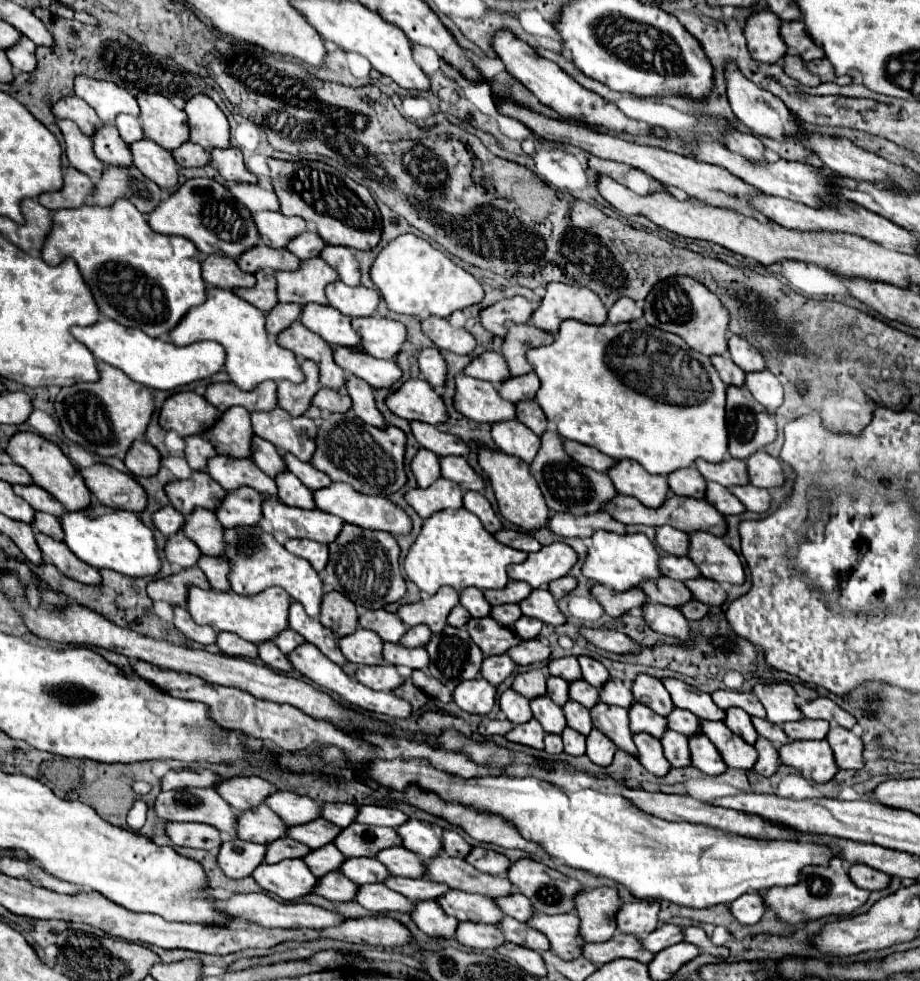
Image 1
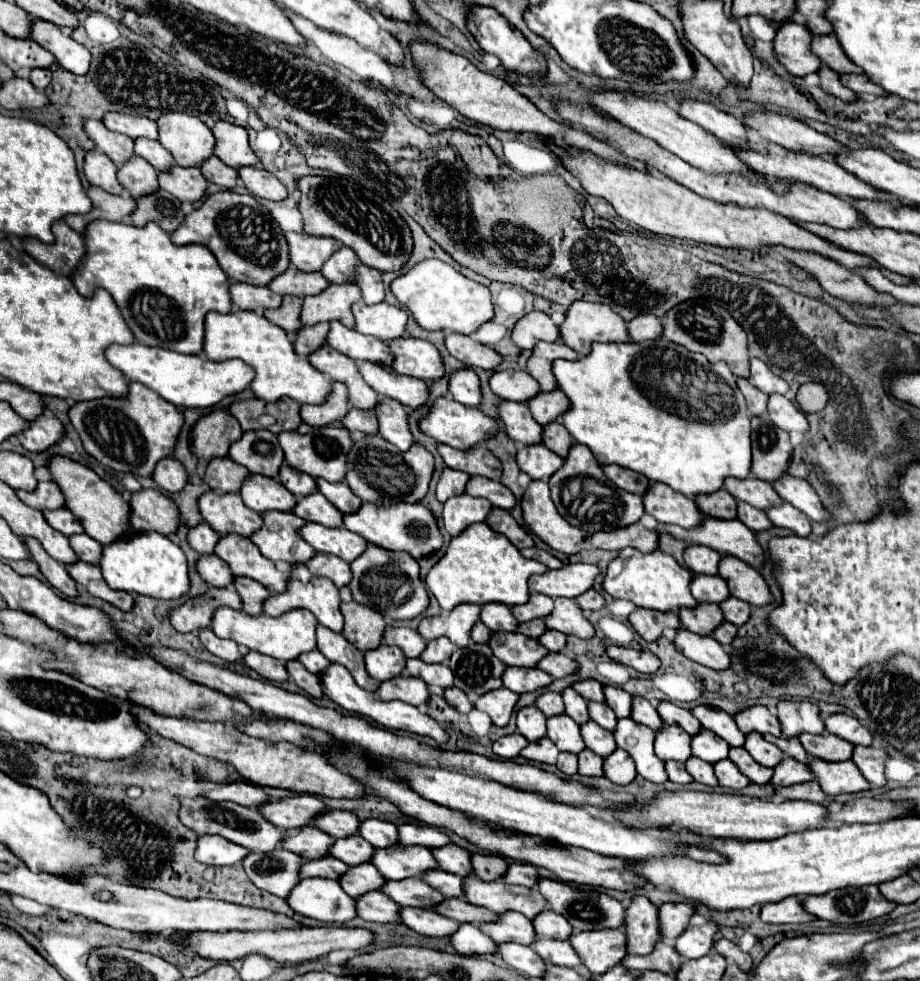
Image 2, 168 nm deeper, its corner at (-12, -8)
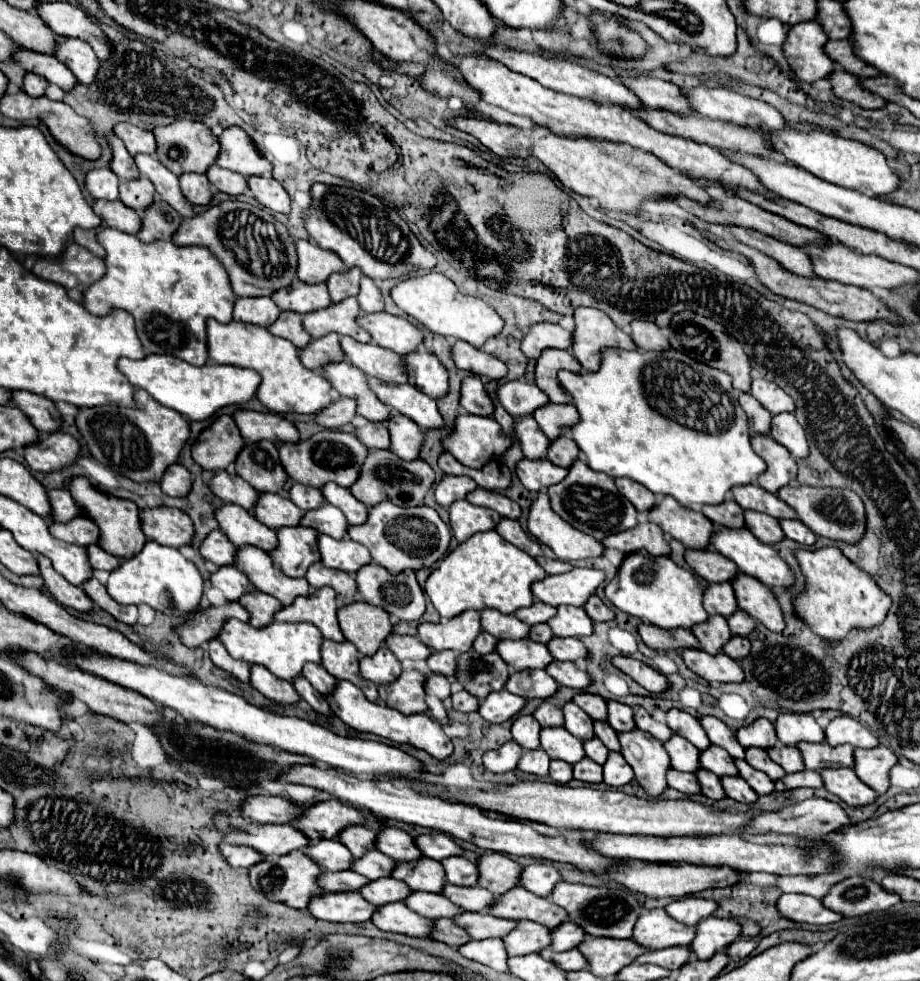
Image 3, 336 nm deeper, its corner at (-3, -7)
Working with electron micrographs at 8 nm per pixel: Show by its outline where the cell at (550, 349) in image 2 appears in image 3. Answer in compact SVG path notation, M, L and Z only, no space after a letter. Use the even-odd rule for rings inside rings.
M555 348L545 350L537 360L535 384L549 396L549 400L553 404L571 404L573 398L567 396L567 392L561 388L561 384L557 380L559 370L581 372L583 368L569 350L555 350Z

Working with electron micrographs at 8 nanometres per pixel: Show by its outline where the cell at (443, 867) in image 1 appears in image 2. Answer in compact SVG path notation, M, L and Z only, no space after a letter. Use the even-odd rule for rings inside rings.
M472 873L464 877L464 899L474 905L482 905L492 913L504 913L508 909L526 917L536 917L546 909L546 899L536 887L508 885L504 881L482 881Z

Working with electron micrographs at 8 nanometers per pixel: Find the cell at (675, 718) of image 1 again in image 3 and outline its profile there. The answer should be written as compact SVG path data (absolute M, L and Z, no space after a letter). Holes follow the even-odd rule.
M711 746L711 748L701 752L701 766L705 770L717 774L719 778L723 778L723 776L737 776L739 774L733 758L729 756L729 752L725 752L719 746Z

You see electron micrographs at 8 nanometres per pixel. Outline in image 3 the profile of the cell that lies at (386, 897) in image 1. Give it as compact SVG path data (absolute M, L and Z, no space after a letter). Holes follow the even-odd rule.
M447 918L437 920L437 924L433 928L433 938L449 944L453 948L459 948L461 944L467 944L471 940L471 936L461 926L457 926L453 920L447 920Z

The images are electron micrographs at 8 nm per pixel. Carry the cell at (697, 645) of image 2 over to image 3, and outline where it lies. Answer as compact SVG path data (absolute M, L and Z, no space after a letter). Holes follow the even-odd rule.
M683 650L683 662L691 672L699 674L709 684L741 682L745 678L745 672L739 662L735 662L727 654L711 656L703 650Z

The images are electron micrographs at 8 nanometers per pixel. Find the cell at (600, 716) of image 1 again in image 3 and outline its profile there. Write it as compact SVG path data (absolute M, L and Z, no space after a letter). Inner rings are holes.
M631 730L619 734L619 742L623 748L623 758L635 772L635 780L645 790L649 798L659 798L667 788L667 770L669 754L665 754L663 742L649 736L647 732Z

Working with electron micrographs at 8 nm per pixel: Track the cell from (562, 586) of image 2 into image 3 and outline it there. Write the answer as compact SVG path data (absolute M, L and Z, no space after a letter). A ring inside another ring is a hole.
M573 568L567 574L547 576L541 582L535 582L531 586L533 596L549 606L585 606L589 596L597 592L597 588L605 582L603 570L591 570L591 568Z

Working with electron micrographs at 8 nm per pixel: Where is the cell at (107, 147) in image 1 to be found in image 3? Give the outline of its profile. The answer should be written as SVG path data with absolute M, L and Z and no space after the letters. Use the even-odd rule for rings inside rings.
M147 178L123 182L123 188L119 192L121 192L121 202L133 208L135 212L145 212L145 208L153 204L153 196L155 196L155 188Z

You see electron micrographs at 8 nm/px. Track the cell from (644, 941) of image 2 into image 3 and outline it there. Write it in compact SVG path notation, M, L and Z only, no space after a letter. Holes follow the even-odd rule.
M649 910L639 916L633 940L647 950L661 950L669 946L689 946L693 942L695 928L673 920L665 910Z

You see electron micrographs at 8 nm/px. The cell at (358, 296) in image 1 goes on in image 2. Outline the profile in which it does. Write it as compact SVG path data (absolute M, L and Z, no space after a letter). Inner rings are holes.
M358 301L352 305L352 313L358 333L378 337L380 341L390 341L404 335L408 315L400 307L388 305L384 301L376 305L366 305L364 301Z

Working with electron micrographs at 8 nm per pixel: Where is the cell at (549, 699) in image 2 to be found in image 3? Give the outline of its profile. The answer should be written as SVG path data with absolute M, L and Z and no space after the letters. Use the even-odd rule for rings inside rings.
M543 702L537 710L535 710L535 714L533 714L535 718L537 718L537 722L543 726L543 728L559 728L559 726L563 726L563 710L561 708L557 708L557 706L553 706L553 704L549 704L549 702Z

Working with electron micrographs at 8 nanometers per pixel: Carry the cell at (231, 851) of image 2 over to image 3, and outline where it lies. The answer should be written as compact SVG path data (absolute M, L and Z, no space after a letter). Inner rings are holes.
M223 842L219 846L221 854L227 858L227 862L235 868L251 868L253 864L261 862L265 856L261 856L261 852L257 852L255 848L249 846L237 846L237 844L227 844Z

